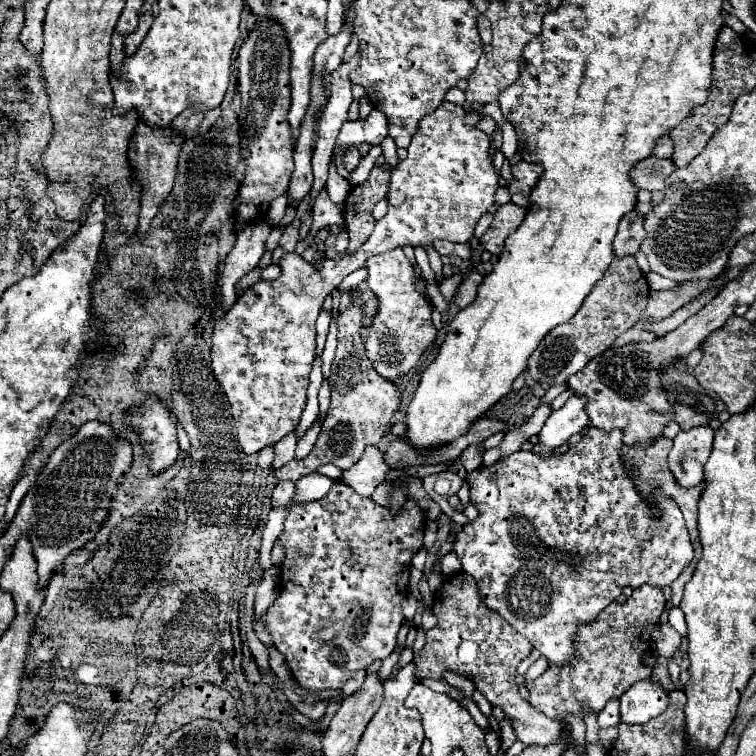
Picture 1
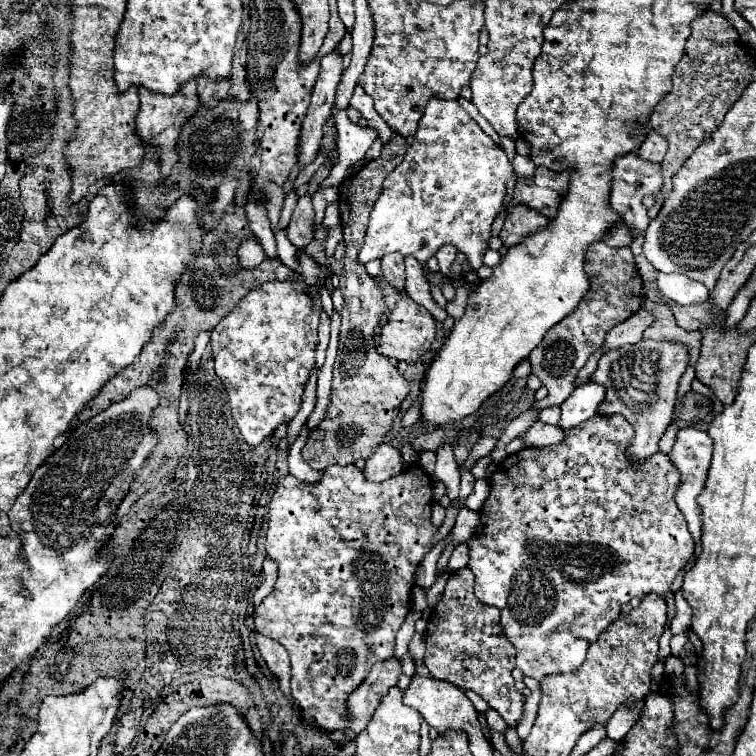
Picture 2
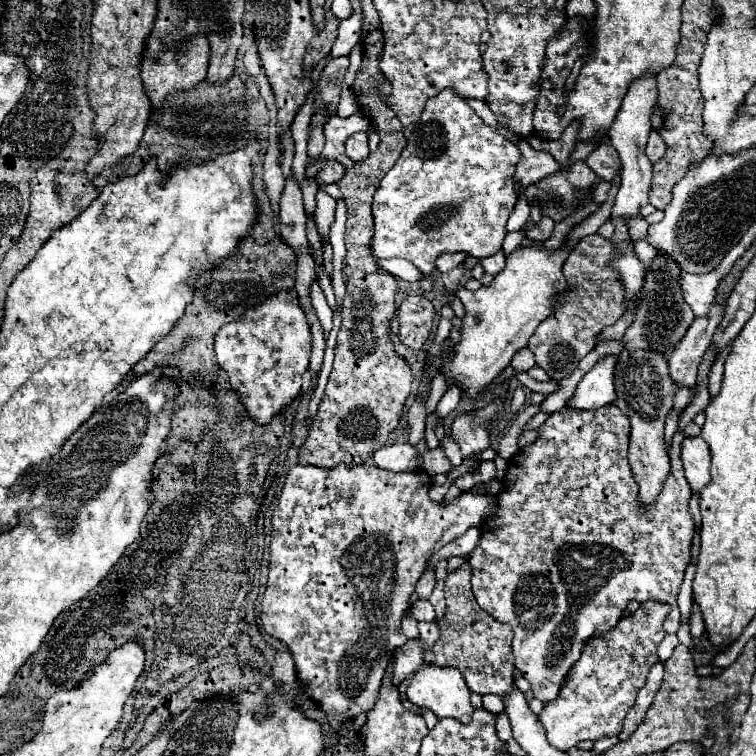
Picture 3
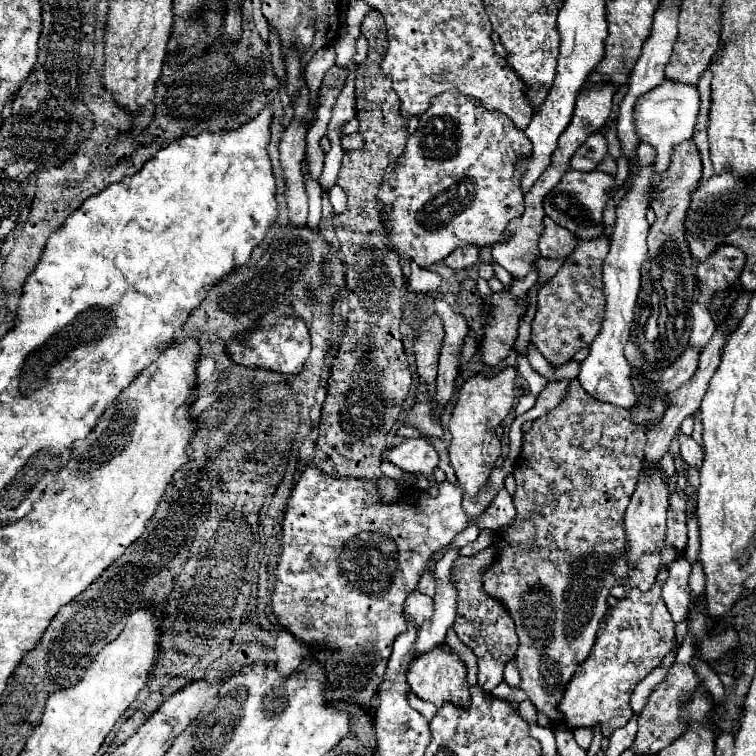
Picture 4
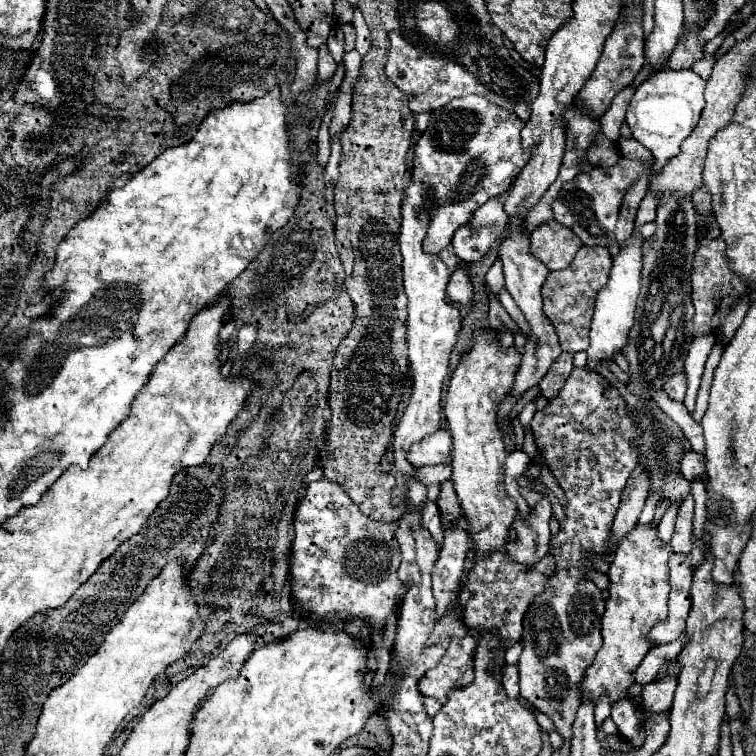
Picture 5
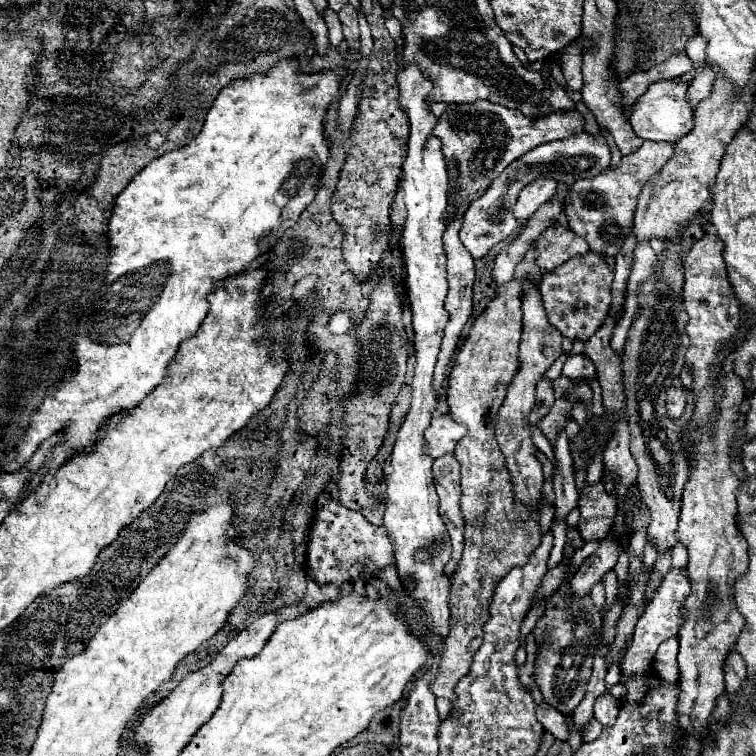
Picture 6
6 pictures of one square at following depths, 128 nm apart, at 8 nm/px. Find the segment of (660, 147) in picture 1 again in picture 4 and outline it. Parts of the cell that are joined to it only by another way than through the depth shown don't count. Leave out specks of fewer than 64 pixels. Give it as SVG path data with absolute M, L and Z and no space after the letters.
M640 144L640 146L636 148L636 166L638 166L638 164L640 164L640 166L650 166L650 164L654 162L654 158L656 158L656 152L654 152L652 146Z

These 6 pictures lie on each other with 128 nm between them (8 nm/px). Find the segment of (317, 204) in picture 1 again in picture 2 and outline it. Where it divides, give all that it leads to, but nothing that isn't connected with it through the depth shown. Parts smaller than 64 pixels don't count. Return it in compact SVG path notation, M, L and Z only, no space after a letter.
M336 108L332 114L338 130L338 164L332 166L330 176L322 182L322 186L340 186L348 178L348 166L362 160L366 150L372 146L378 134L372 128L360 128L348 120L348 112L344 108Z

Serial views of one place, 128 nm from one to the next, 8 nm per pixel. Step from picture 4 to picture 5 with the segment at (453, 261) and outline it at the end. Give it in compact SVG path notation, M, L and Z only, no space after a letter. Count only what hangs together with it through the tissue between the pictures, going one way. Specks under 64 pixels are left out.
M512 186L496 196L496 200L488 200L488 204L482 204L478 210L474 210L472 220L454 234L452 246L462 262L472 264L482 260L488 248L508 230L504 202L510 196L510 190Z

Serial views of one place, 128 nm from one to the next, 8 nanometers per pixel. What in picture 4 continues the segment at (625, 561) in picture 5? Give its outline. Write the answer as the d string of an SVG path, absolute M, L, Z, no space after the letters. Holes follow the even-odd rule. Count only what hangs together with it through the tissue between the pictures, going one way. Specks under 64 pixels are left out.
M660 468L652 472L652 476L640 474L638 486L632 494L624 516L626 540L628 540L628 562L638 562L644 554L660 554L666 546L666 514L668 514L668 486L660 476ZM662 566L656 582L648 592L626 584L626 598L618 600L616 606L608 608L594 644L592 658L588 658L572 676L568 692L560 702L560 712L572 728L600 726L604 736L610 736L616 728L622 728L632 718L630 696L636 684L646 678L662 658L672 650L674 642L674 620L664 606L662 586L668 580L668 568Z

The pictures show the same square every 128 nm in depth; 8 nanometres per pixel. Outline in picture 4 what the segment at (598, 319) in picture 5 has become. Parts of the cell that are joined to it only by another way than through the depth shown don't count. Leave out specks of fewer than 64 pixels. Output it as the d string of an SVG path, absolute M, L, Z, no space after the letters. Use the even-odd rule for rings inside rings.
M652 166L640 168L638 172L632 172L630 192L628 196L616 206L616 228L610 242L610 252L604 260L604 298L606 298L606 312L602 320L602 328L596 334L594 342L590 344L590 354L582 362L580 370L580 384L582 388L592 394L600 402L610 402L620 408L632 410L638 406L638 396L634 392L632 380L630 380L630 362L624 356L624 346L630 338L630 326L634 320L634 306L640 290L640 268L646 260L648 246L648 222L646 222L646 210L648 210L648 188L650 188L650 176ZM680 430L676 432L676 436L678 436L680 454L682 454L684 462L690 464L690 466L700 466L702 464L702 450L700 450L700 446L692 440L692 436L686 436Z

